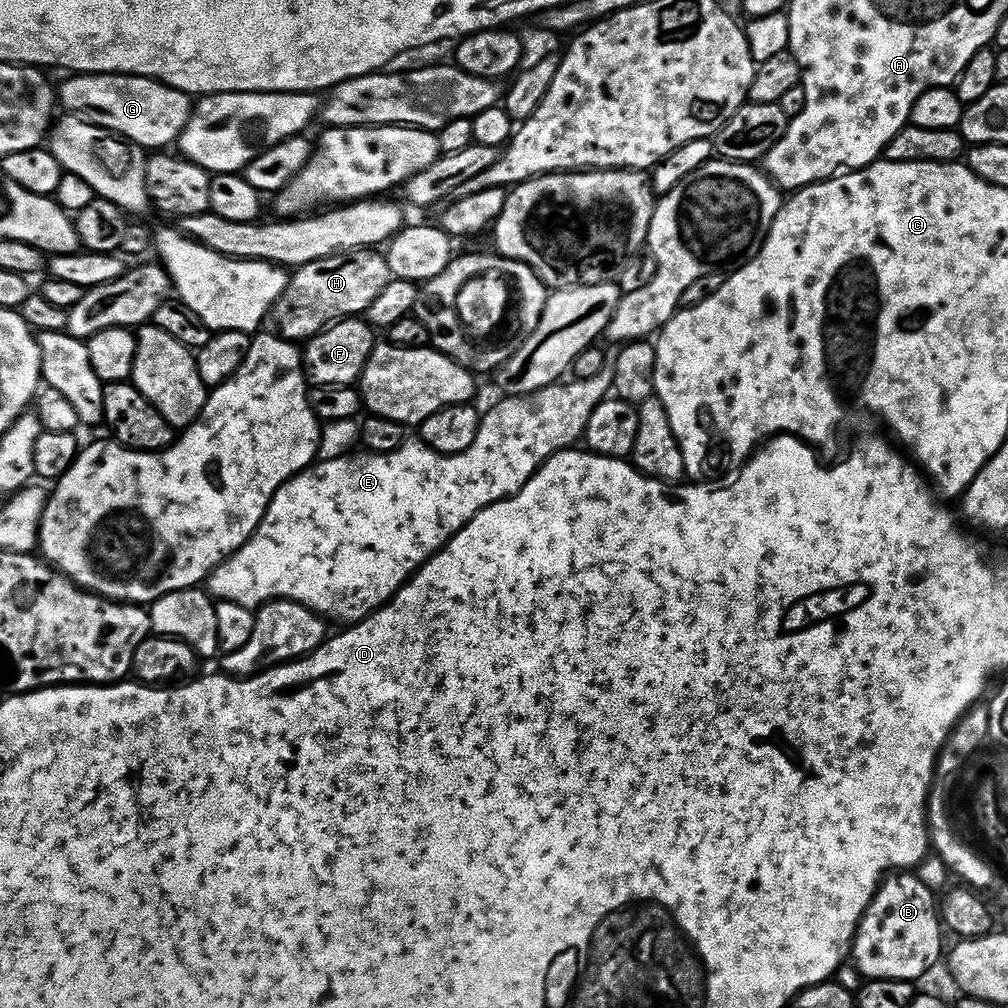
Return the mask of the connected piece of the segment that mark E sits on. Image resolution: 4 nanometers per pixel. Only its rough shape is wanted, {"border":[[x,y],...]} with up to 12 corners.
{"border":[[605,371],[504,398],[443,456],[320,460],[208,575],[340,626],[583,441]]}

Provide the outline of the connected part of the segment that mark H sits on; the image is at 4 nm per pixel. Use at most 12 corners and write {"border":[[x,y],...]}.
{"border":[[342,252],[295,269],[274,309],[307,342],[367,313],[387,255]]}

